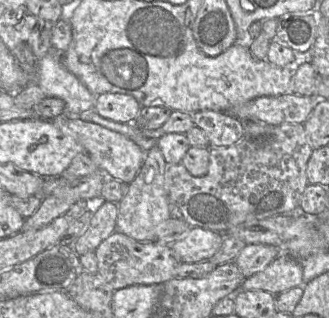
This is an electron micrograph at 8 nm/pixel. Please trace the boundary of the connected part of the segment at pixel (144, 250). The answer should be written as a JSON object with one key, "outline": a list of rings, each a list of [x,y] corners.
{"outline":[[[117,230],[102,241],[94,252],[98,273],[114,291],[129,285],[164,284],[174,278],[174,271],[179,264],[170,245],[157,240],[137,241]]]}

